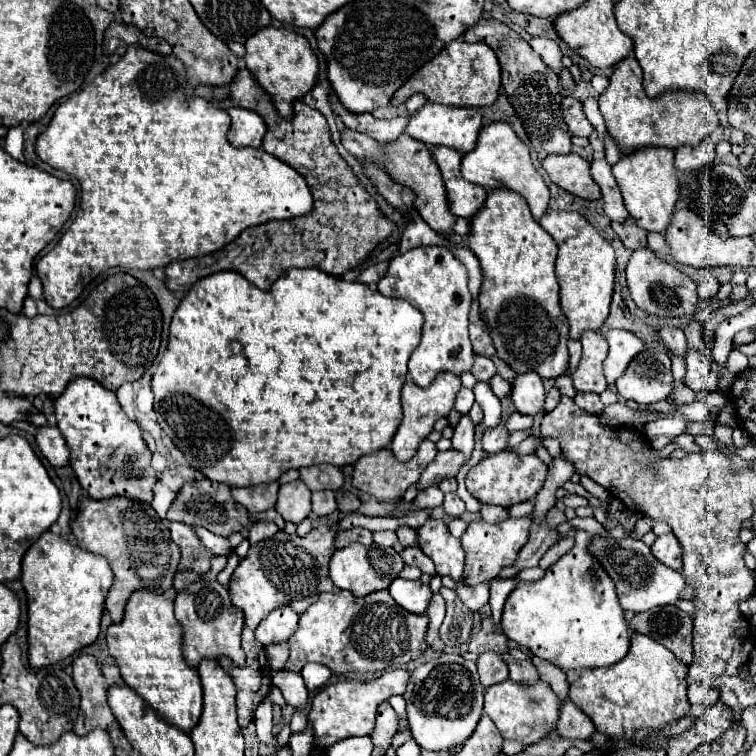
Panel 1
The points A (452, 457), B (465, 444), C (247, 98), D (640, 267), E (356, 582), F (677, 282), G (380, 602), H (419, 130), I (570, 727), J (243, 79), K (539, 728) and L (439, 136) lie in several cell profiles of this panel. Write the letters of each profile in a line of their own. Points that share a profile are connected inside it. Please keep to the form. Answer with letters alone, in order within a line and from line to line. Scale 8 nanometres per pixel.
A
B
C J
D F
E
G
H L
I
K

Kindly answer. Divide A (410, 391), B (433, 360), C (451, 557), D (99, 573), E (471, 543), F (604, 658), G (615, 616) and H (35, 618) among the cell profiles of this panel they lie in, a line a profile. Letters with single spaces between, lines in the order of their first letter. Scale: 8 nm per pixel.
A
B
C
D H
E
F G

